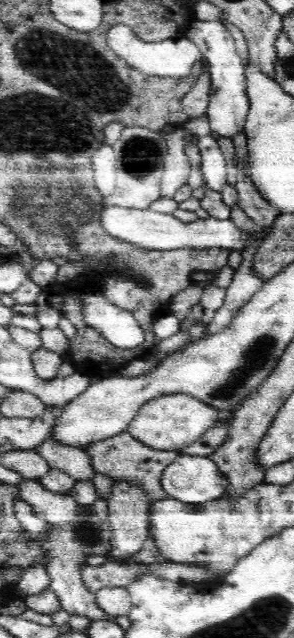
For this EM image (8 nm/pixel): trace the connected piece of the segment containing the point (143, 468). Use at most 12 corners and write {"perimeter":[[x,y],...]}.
{"perimeter":[[128,432],[84,451],[95,472],[167,497],[161,479],[177,450],[156,450]]}

